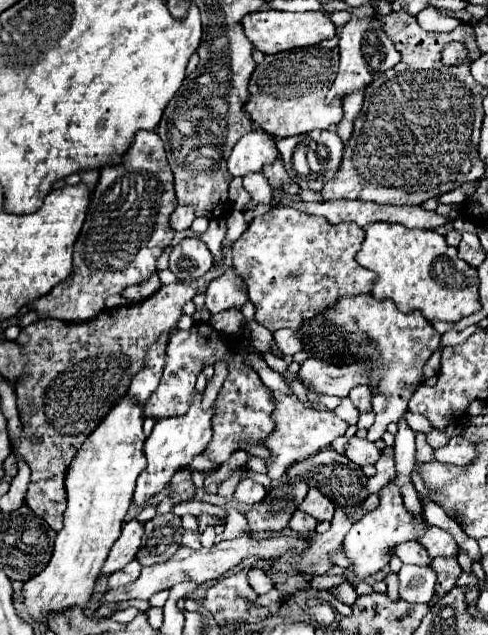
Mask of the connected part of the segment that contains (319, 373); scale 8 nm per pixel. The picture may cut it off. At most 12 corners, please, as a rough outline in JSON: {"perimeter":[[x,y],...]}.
{"perimeter":[[305,359],[305,387],[345,397],[355,385],[369,385],[363,365],[335,367]]}

